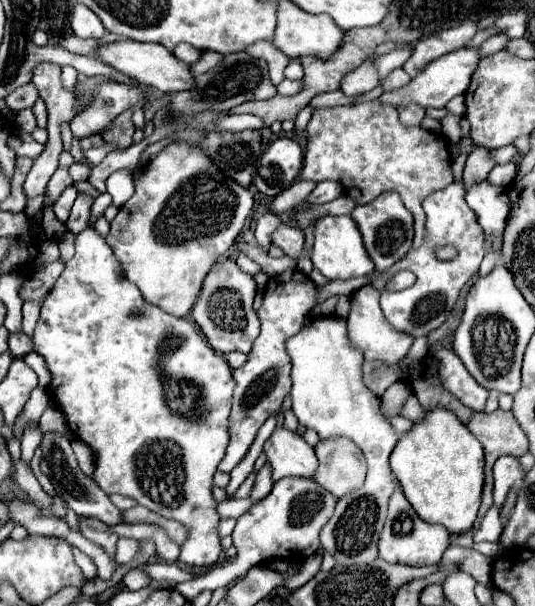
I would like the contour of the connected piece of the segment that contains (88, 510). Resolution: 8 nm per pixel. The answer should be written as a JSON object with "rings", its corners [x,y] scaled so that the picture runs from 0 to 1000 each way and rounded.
{"rings":[[[84,715],[80,724],[77,724],[77,744],[80,744],[80,754],[77,754],[77,777],[95,790],[107,817],[114,823],[125,823],[129,827],[129,837],[144,847],[144,850],[163,850],[163,853],[178,853],[200,866],[219,866],[226,860],[226,843],[207,830],[204,817],[193,814],[185,807],[185,800],[163,787],[148,767],[144,767],[144,757],[140,757],[140,748],[133,741],[133,728],[125,721],[118,721],[114,715]]]}

